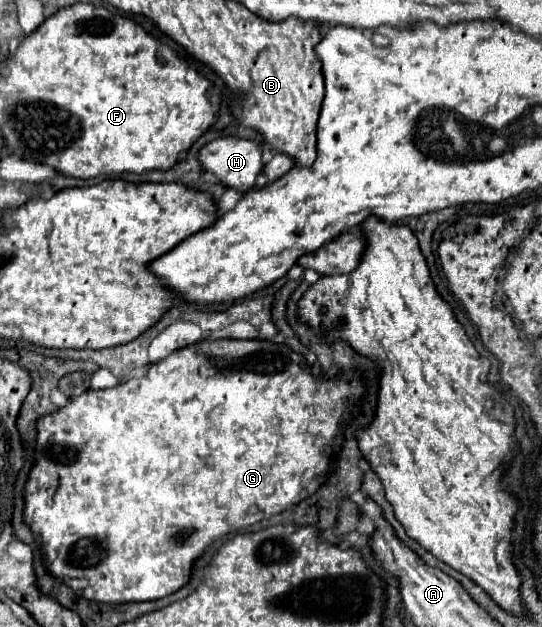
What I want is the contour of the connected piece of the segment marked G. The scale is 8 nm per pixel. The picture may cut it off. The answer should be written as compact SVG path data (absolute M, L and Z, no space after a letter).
M204 338L200 342L194 342L190 346L184 346L176 352L172 352L170 356L158 360L158 364L150 364L146 376L142 378L130 378L126 382L120 382L118 386L112 386L112 388L104 388L104 390L86 390L84 394L80 396L74 396L70 398L70 402L64 406L64 408L58 408L56 412L52 414L46 414L42 418L36 420L36 446L34 446L34 466L30 468L28 472L28 480L24 484L24 524L32 530L32 532L38 532L40 536L40 544L44 548L44 554L46 554L46 568L50 574L58 576L66 586L70 586L76 594L88 598L88 600L98 600L98 602L110 602L110 604L122 604L122 602L142 602L142 600L158 600L158 598L164 598L172 592L176 592L180 586L184 586L188 582L188 576L190 576L190 568L192 568L192 562L196 560L196 556L202 554L202 550L212 544L216 538L228 534L228 532L234 532L238 528L244 528L244 526L250 526L250 524L256 524L260 522L262 518L270 518L274 514L280 514L282 510L286 510L288 506L294 506L298 504L300 500L308 498L310 494L316 492L316 488L328 478L330 474L330 460L334 449L334 438L338 436L338 432L342 431L343 415L346 413L348 406L355 405L354 398L360 398L364 394L364 386L360 384L358 378L346 378L346 376L340 376L340 380L320 380L316 376L312 376L310 372L310 366L306 364L306 358L292 352L290 348L286 348L284 344L274 344L274 342L268 342L268 340L228 340L228 338L218 338L218 340L212 340L212 338Z

